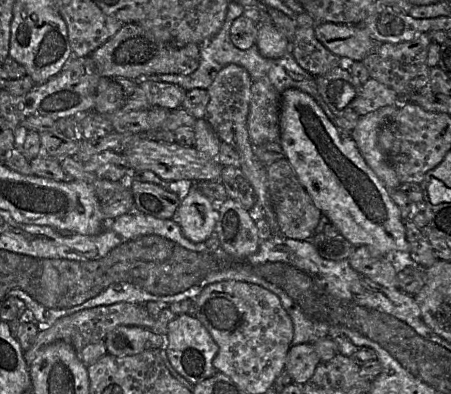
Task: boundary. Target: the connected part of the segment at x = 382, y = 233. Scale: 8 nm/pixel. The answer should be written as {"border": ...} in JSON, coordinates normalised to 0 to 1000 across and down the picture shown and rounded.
{"border":[[[639,223],[623,236],[619,325],[619,365],[630,401],[647,421],[698,523],[767,607],[787,627],[814,624],[834,650],[880,670],[882,678],[891,670],[922,670],[905,652],[907,619],[887,528],[869,510],[863,480],[814,419],[769,335],[756,335],[685,241],[652,223]]]}

